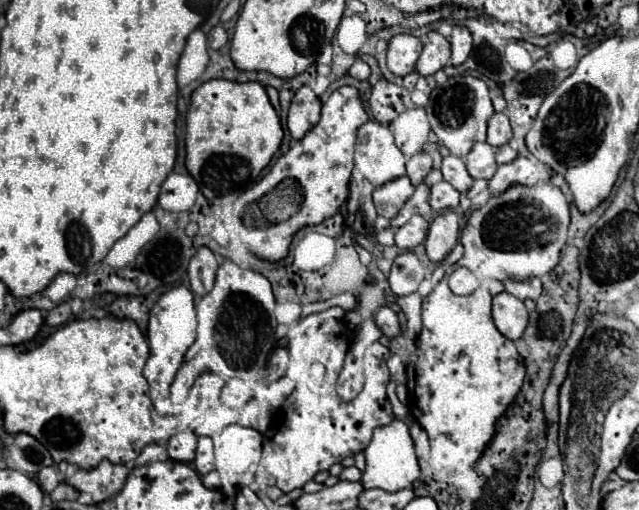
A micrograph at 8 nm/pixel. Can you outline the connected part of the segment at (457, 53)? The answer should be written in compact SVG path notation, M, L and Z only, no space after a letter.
M453 25L453 35L451 35L451 63L453 65L461 65L469 53L471 53L471 45L473 45L473 37L471 31L467 27L461 25Z

